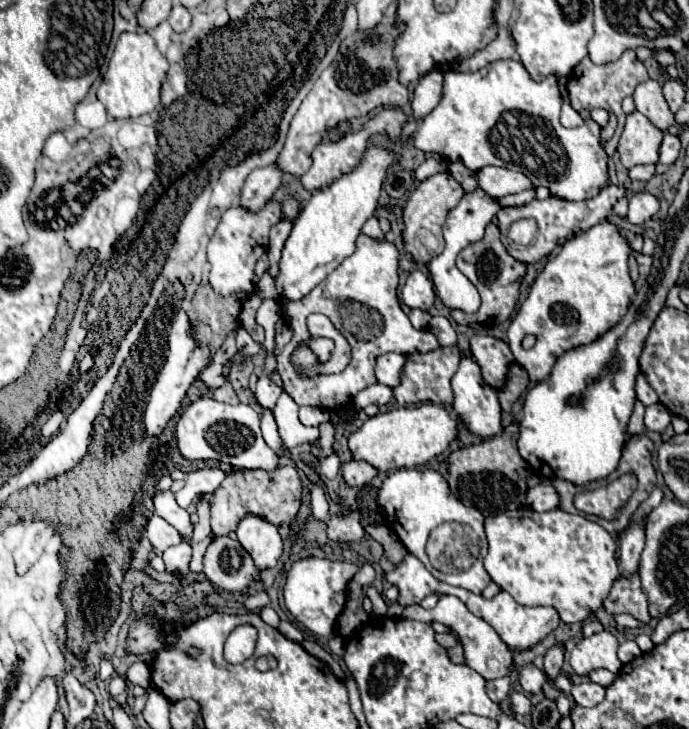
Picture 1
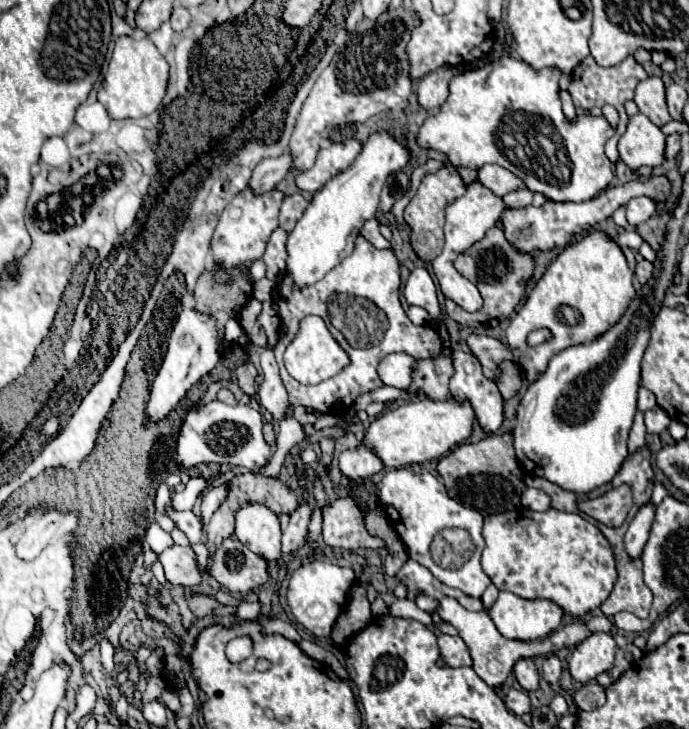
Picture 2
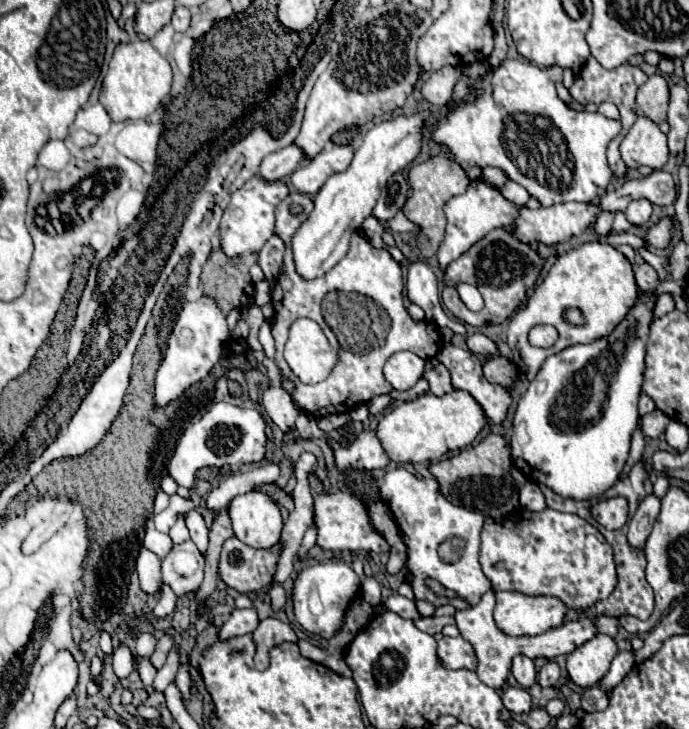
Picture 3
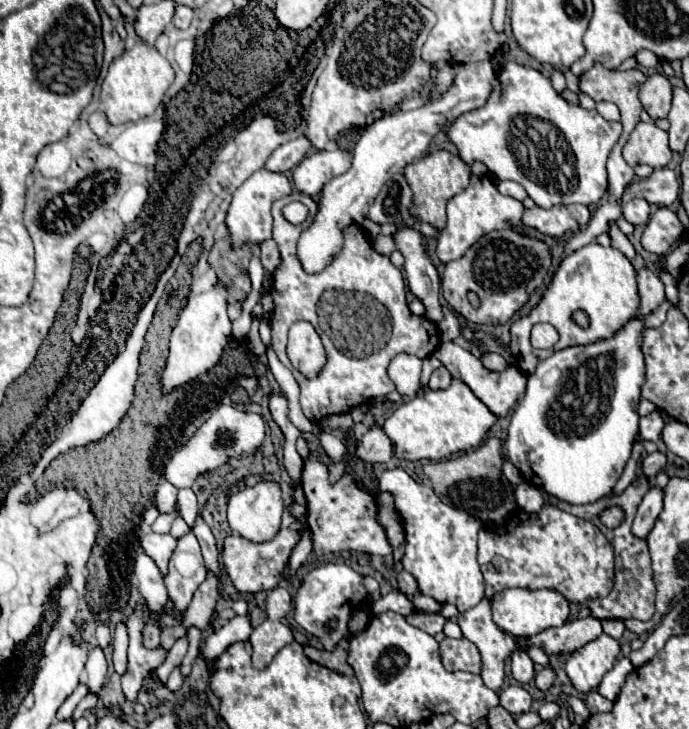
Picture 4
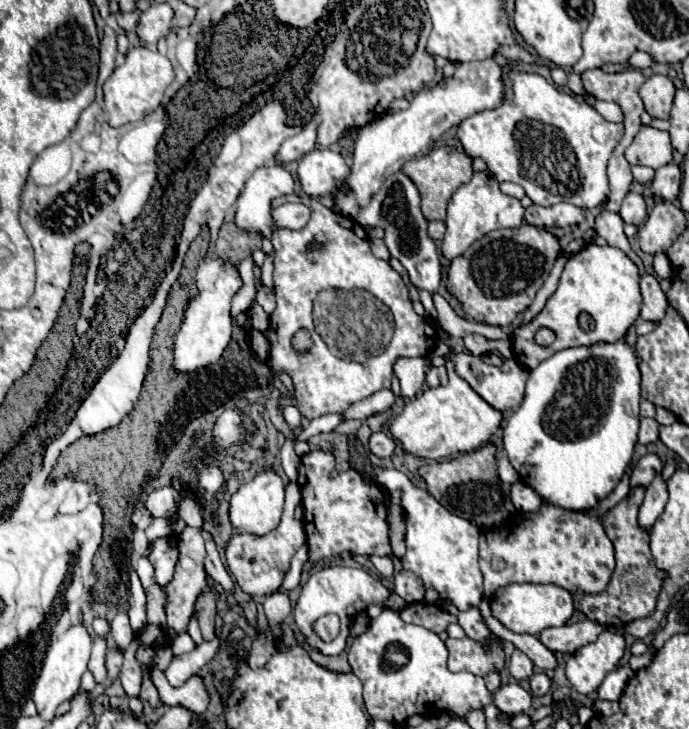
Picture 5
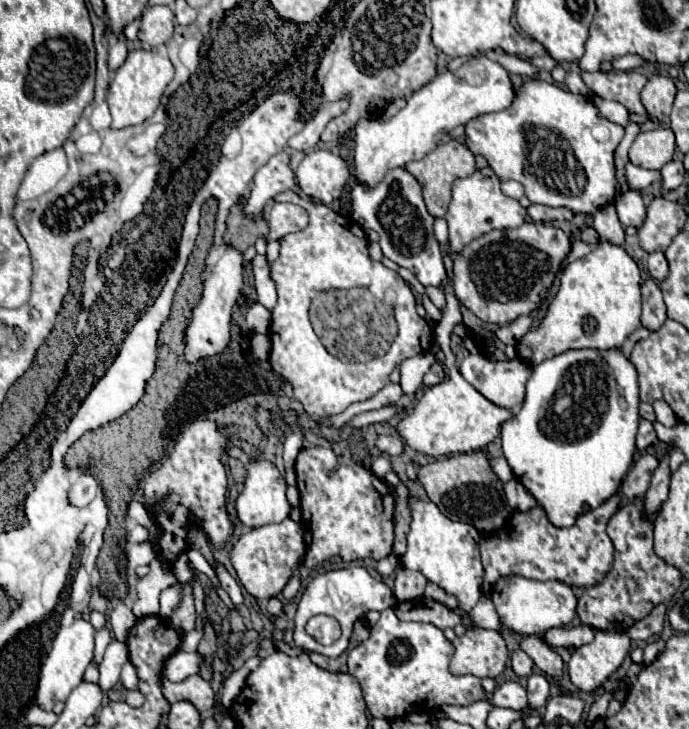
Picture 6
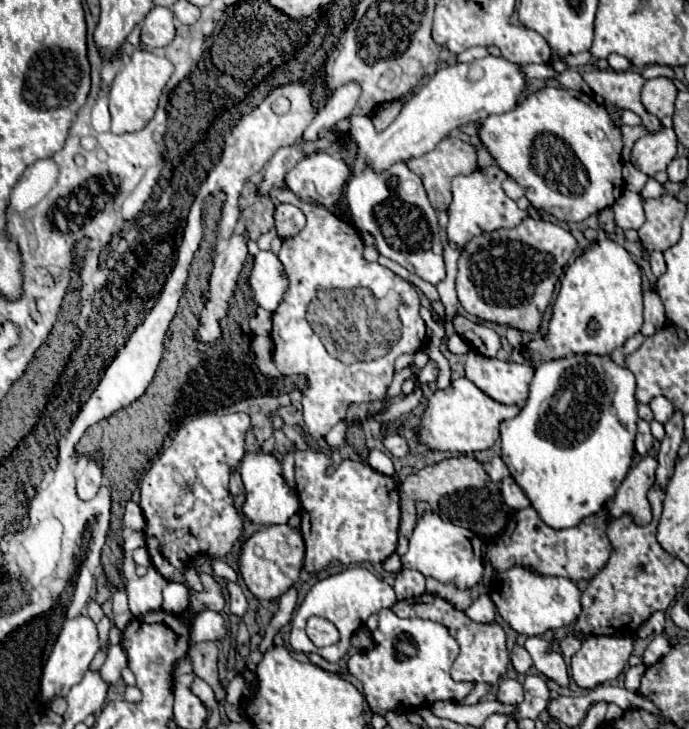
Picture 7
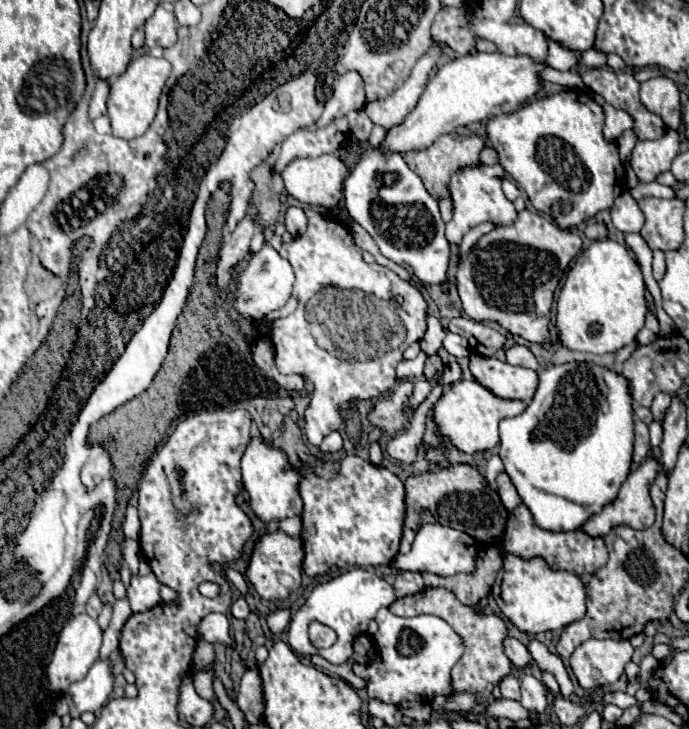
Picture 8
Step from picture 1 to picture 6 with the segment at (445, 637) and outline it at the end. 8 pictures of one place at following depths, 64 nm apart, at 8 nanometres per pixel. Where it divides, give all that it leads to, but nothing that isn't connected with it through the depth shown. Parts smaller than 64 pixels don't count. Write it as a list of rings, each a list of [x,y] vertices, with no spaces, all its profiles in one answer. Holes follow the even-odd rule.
[[[474,628],[462,638],[452,640],[454,656],[450,660],[452,674],[474,674],[478,678],[496,678],[506,666],[508,650],[500,632]]]

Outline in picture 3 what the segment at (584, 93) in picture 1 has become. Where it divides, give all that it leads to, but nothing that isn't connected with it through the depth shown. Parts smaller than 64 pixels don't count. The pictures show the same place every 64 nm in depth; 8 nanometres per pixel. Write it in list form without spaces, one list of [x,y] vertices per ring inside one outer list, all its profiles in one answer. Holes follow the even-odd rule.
[[[588,58],[586,64],[582,66],[582,70],[578,72],[578,76],[576,76],[572,88],[570,88],[570,96],[572,96],[576,102],[580,102],[582,106],[586,106],[588,102],[592,102],[592,104],[612,102],[612,104],[618,106],[622,130],[620,130],[620,134],[608,144],[608,150],[606,150],[606,154],[608,154],[608,164],[610,164],[610,168],[612,168],[612,172],[614,172],[616,176],[624,176],[624,174],[626,174],[626,164],[624,164],[622,158],[620,158],[618,146],[620,146],[620,140],[626,136],[628,128],[630,128],[630,126],[634,124],[634,120],[636,120],[636,112],[634,112],[634,108],[636,108],[636,90],[638,90],[638,86],[644,84],[646,80],[648,80],[648,76],[646,76],[638,66],[622,64],[622,66],[614,68],[614,70],[606,70],[606,68],[602,68],[594,58]]]

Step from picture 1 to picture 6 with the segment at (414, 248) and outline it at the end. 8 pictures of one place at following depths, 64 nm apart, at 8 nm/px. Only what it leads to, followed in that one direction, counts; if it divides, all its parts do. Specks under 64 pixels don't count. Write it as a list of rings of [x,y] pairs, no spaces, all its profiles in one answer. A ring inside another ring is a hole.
[[[450,140],[446,144],[436,146],[428,156],[424,156],[420,162],[408,162],[406,170],[420,182],[422,186],[422,194],[424,194],[424,202],[428,212],[434,218],[442,218],[446,214],[446,208],[450,204],[450,190],[452,190],[452,182],[456,178],[466,178],[472,176],[476,166],[474,166],[474,154],[460,142]]]

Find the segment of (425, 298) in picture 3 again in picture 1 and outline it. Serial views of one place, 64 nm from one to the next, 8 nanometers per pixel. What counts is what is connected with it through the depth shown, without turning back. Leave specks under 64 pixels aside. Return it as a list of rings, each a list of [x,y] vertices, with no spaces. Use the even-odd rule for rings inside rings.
[[[414,270],[406,284],[402,286],[402,294],[400,294],[402,302],[408,306],[408,308],[420,308],[420,310],[428,310],[434,300],[436,300],[436,294],[434,294],[434,286],[432,282],[428,280],[426,274],[422,274],[420,270]]]

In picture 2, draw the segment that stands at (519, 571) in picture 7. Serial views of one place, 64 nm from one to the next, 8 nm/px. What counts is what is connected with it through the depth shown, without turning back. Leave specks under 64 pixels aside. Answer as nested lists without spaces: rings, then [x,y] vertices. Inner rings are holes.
[[[500,592],[488,610],[498,632],[510,640],[538,640],[554,632],[562,622],[562,608],[550,600],[524,600],[512,592]]]

